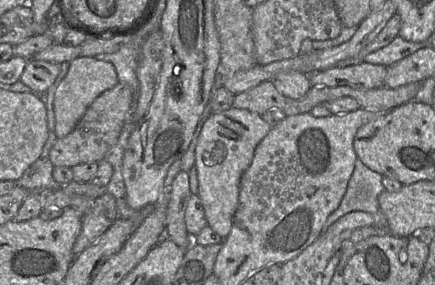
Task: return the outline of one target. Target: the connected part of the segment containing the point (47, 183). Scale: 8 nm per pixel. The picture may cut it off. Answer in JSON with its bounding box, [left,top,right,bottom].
[16,63,69,194]

